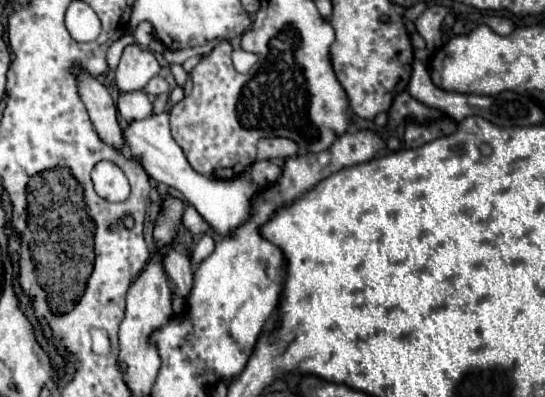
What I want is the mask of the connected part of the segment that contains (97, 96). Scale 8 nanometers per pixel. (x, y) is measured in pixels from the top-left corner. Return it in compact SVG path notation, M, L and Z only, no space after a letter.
M80 74L78 86L80 86L80 98L82 98L84 106L88 108L90 120L92 120L98 136L104 142L108 142L110 146L114 146L116 150L128 154L128 144L126 144L122 128L118 124L118 110L116 110L114 100L108 94L108 88L102 82L98 82L96 78L90 78L86 74Z

